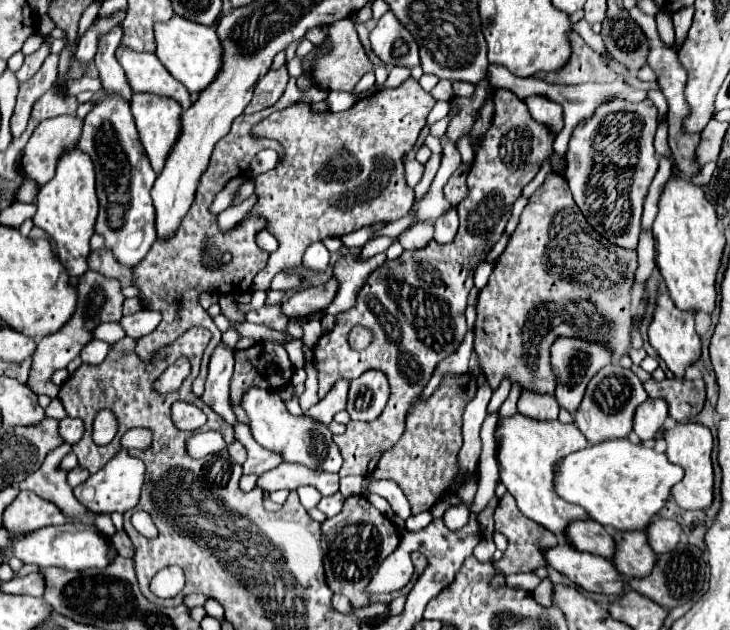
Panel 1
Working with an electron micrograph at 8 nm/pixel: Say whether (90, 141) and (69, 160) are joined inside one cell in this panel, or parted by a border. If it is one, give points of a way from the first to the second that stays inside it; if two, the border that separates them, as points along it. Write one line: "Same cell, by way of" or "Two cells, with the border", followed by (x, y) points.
Two cells, with the border (77, 146), (83, 149), (84, 153), (88, 153), (95, 167), (95, 188), (99, 201), (99, 213), (96, 219), (95, 232)

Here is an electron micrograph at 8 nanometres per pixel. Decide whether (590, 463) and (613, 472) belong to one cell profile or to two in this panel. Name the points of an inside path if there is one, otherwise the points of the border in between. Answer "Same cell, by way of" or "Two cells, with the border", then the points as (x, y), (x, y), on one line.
Same cell, by way of (600, 470)

